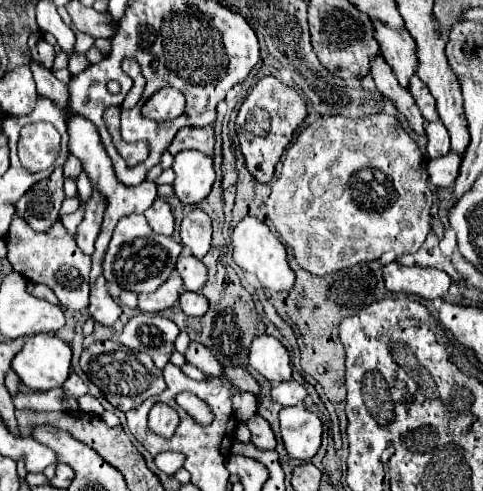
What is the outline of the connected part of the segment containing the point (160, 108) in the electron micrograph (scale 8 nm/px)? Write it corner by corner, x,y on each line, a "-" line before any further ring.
163,87
155,91
141,107
143,117
153,121
167,121
179,117
185,107
185,95
173,87

